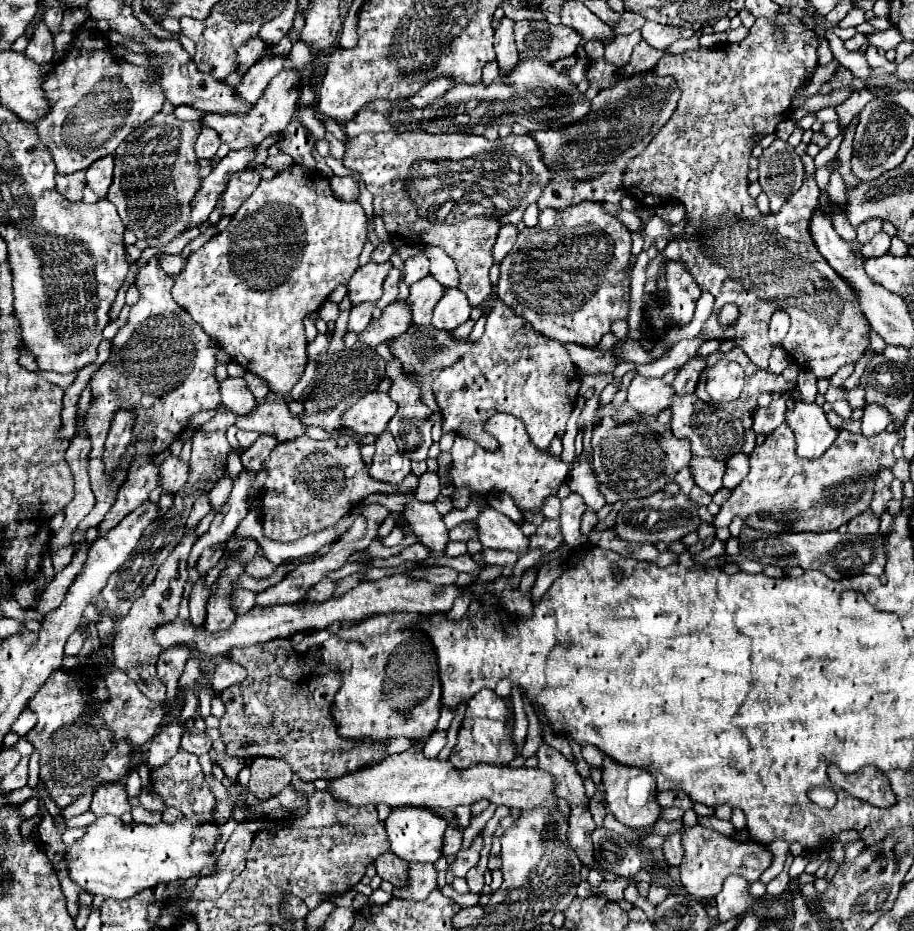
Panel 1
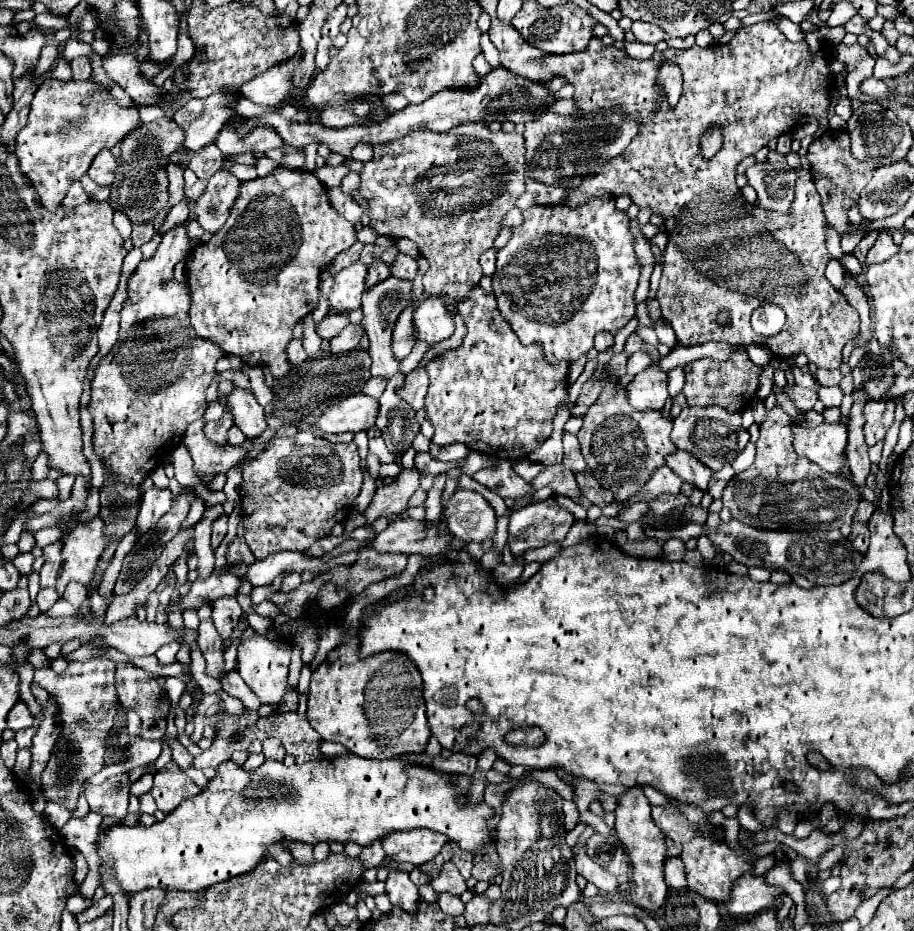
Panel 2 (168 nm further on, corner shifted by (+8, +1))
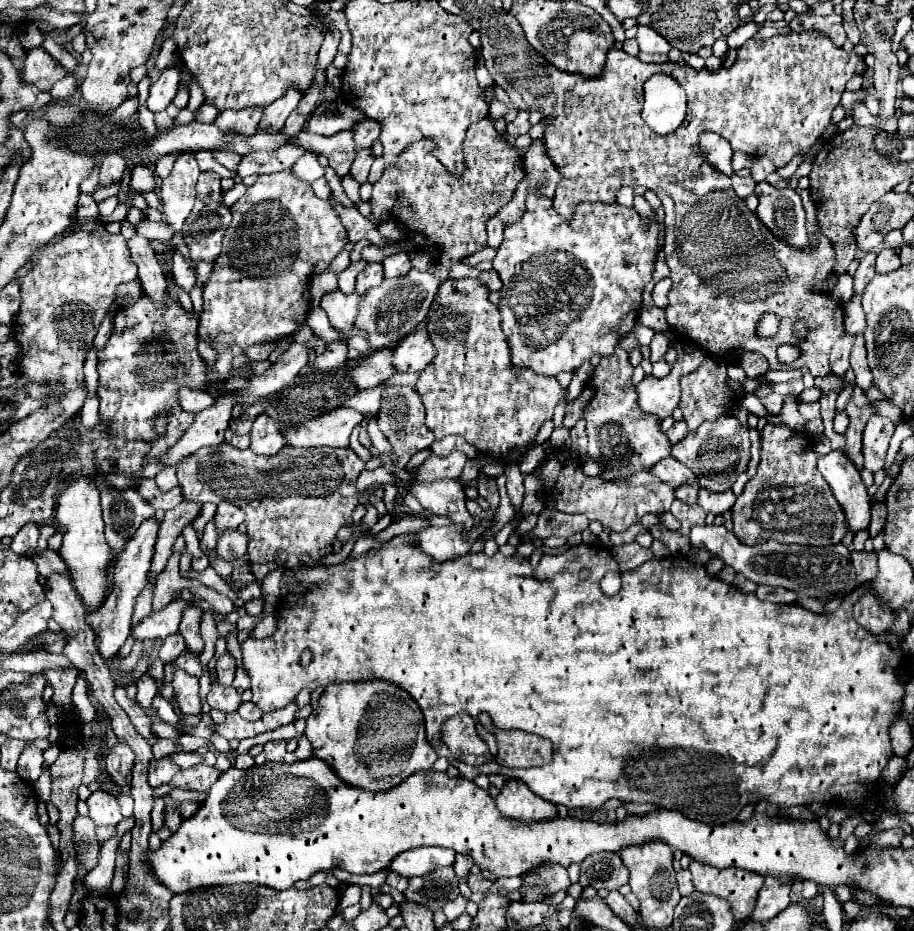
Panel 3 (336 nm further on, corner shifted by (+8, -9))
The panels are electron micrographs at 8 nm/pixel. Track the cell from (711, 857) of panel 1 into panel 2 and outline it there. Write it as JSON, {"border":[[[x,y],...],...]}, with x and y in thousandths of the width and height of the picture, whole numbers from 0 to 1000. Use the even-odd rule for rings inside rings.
{"border":[[[758,899],[754,905],[747,908],[745,923],[749,929],[749,942],[752,942],[752,955],[765,959],[771,966],[778,966],[782,970],[791,970],[798,966],[800,948],[813,940],[813,938],[824,938],[824,940],[837,940],[846,929],[841,929],[841,918],[828,923],[826,927],[813,925],[802,912],[798,912],[793,905],[774,901],[774,899]]]}

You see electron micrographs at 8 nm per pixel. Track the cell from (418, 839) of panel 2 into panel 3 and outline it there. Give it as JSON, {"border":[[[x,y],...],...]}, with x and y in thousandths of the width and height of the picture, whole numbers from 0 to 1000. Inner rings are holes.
{"border":[[[456,910],[456,914],[443,914],[443,918],[434,918],[428,927],[428,936],[441,942],[467,940],[478,931],[491,931],[498,925],[496,914],[487,914],[482,910]]]}

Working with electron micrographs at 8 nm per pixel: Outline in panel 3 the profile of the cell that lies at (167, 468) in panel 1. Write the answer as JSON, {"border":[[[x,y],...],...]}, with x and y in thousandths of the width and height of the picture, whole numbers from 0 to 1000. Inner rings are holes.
{"border":[[[161,557],[161,560],[154,562],[154,566],[148,570],[148,575],[135,588],[135,592],[126,598],[126,615],[124,615],[126,626],[124,626],[121,637],[115,643],[115,650],[104,661],[100,661],[95,665],[95,669],[100,671],[100,676],[106,682],[106,686],[104,686],[106,699],[115,710],[121,708],[130,699],[130,695],[137,691],[137,686],[141,684],[148,643],[156,635],[156,631],[161,628],[161,615],[163,615],[163,609],[165,609],[165,598],[167,598],[167,585],[172,581],[172,570],[174,570],[174,562],[170,557]]]}

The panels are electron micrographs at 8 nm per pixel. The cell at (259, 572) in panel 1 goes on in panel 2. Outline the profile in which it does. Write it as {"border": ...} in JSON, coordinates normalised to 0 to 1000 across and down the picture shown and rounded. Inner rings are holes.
{"border":[[[257,579],[248,590],[248,603],[253,607],[277,607],[279,598],[275,590],[268,585],[268,579]]]}

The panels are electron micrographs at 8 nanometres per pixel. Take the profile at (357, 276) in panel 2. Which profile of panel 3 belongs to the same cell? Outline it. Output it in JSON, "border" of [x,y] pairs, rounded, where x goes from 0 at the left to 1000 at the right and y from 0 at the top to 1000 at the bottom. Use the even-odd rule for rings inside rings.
{"border":[[[362,313],[362,315],[356,315],[351,319],[351,332],[358,336],[360,347],[369,356],[375,356],[377,358],[377,356],[386,353],[393,321],[395,321],[393,315],[377,317],[373,313]]]}

